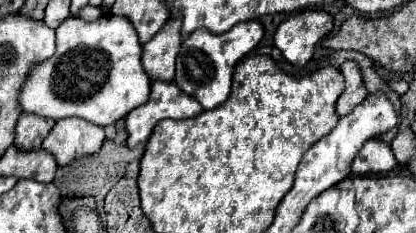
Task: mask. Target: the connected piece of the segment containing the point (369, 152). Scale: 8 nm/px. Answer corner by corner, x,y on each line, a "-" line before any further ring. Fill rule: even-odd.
369,140
363,144
363,148
357,152
357,156
351,162
351,174
387,174
397,166
395,156
391,154
389,144
381,140

